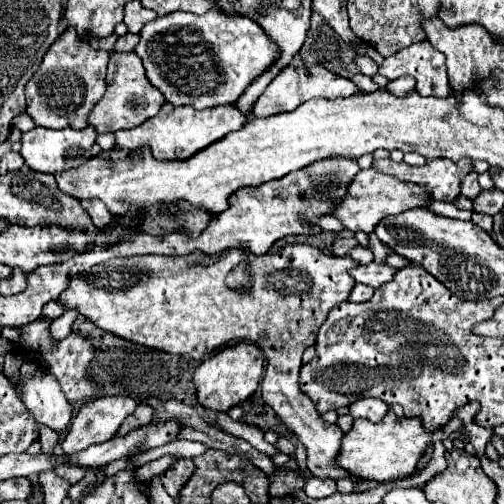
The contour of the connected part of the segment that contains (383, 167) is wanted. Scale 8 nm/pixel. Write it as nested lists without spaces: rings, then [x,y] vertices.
[[[436,157],[436,159],[426,159],[426,163],[422,167],[412,167],[404,161],[396,163],[392,159],[382,159],[382,161],[374,161],[374,169],[376,171],[382,171],[386,175],[392,175],[404,183],[414,183],[414,185],[420,185],[432,199],[442,199],[442,201],[448,201],[452,203],[458,195],[460,195],[460,185],[462,185],[462,179],[472,173],[472,159],[464,159],[464,161],[448,161],[448,159],[442,159],[442,157]]]

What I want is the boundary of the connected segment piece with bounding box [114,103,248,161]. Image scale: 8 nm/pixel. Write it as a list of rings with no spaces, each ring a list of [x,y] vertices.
[[[164,103],[160,113],[142,125],[134,129],[122,129],[116,131],[116,147],[120,149],[138,149],[142,145],[148,145],[152,149],[152,155],[160,161],[166,159],[188,159],[200,149],[208,147],[210,143],[222,139],[230,131],[238,131],[246,125],[248,117],[236,107],[236,105],[220,105],[220,107],[210,107],[204,111],[196,111],[192,107],[174,107],[170,103]]]

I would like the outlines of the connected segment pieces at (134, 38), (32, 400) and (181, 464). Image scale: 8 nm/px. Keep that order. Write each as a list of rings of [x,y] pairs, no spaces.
[[[126,33],[124,37],[118,39],[116,43],[116,51],[132,51],[140,41],[140,35],[138,33]]]
[[[36,371],[36,375],[24,383],[22,401],[38,423],[58,433],[70,425],[72,407],[68,405],[58,381],[54,381],[50,373]]]
[[[178,459],[168,471],[164,471],[160,477],[164,481],[164,489],[176,499],[178,497],[178,489],[182,489],[184,481],[188,481],[188,477],[192,475],[192,459]]]

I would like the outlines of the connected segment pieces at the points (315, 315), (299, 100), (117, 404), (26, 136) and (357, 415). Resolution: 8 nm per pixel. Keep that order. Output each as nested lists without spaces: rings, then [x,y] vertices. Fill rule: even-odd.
[[[300,243],[284,245],[276,253],[264,255],[256,255],[248,247],[230,247],[210,265],[202,263],[204,257],[202,251],[192,251],[184,257],[118,257],[74,277],[58,301],[68,309],[78,309],[104,331],[196,361],[204,361],[218,351],[218,347],[232,341],[258,345],[268,359],[268,373],[262,379],[262,397],[306,445],[306,465],[310,473],[330,479],[350,477],[358,483],[358,477],[336,465],[344,437],[342,429],[322,421],[316,405],[302,393],[298,383],[302,353],[316,341],[316,331],[328,311],[348,299],[356,283],[348,271],[358,263],[348,255],[326,255],[318,247]],[[240,263],[248,265],[250,285],[246,289],[230,289],[224,283],[226,273]],[[302,323],[306,325],[304,329],[300,329]]]
[[[314,65],[314,67],[284,67],[274,79],[272,83],[266,87],[266,91],[258,97],[258,101],[252,107],[254,117],[270,117],[276,113],[284,113],[284,111],[292,111],[298,105],[302,105],[308,99],[314,97],[328,97],[328,99],[336,99],[336,97],[348,97],[358,93],[360,89],[344,77],[338,77],[334,73],[330,73],[326,67],[322,65]]]
[[[100,397],[78,411],[72,419],[68,433],[62,439],[64,453],[76,453],[88,445],[112,439],[118,433],[122,421],[132,415],[136,401],[132,397]]]
[[[34,127],[28,133],[22,133],[22,149],[20,155],[26,159],[30,169],[40,173],[62,173],[66,169],[78,167],[84,163],[84,157],[66,157],[66,151],[76,147],[80,151],[86,149],[90,153],[96,139],[96,129],[48,129]]]
[[[358,399],[350,405],[350,415],[354,419],[368,419],[378,423],[388,413],[388,405],[380,399]]]

